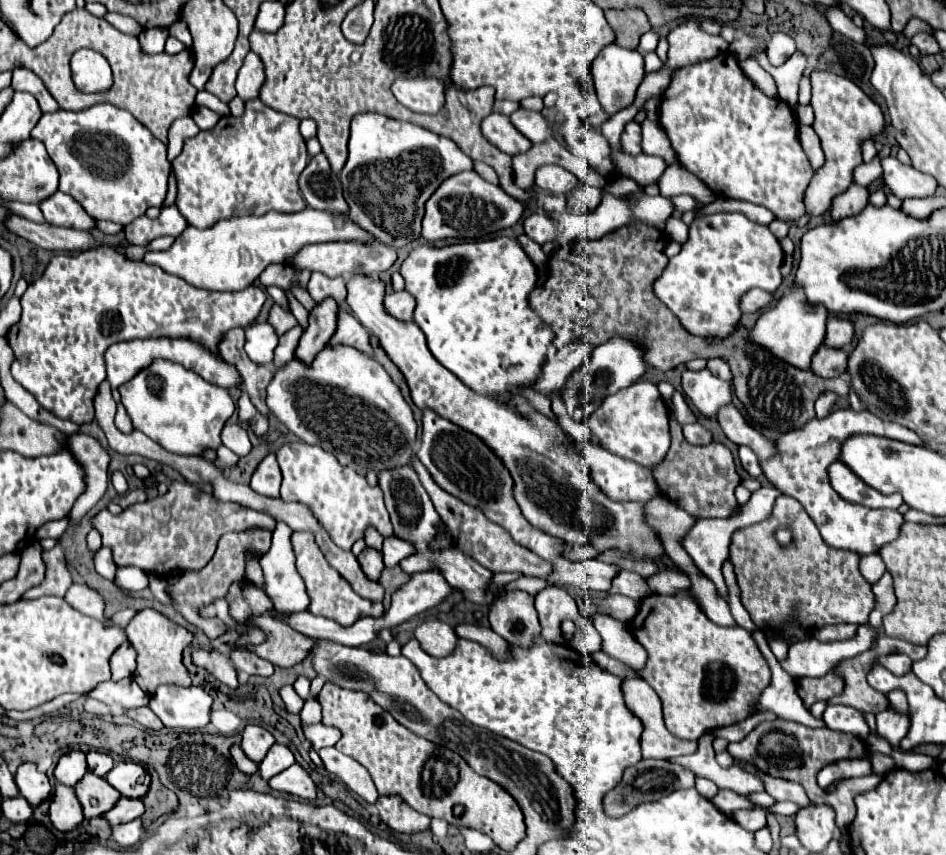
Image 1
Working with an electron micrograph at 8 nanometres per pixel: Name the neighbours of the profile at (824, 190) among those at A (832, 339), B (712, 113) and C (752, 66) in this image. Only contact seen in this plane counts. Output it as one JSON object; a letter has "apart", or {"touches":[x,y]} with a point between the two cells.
{"A":"apart","B":{"touches":[805,191]},"C":"apart"}

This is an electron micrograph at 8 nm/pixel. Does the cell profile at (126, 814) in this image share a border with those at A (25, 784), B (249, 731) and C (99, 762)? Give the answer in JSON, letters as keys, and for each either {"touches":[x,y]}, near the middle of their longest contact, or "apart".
{"A":"apart","B":"apart","C":"apart"}

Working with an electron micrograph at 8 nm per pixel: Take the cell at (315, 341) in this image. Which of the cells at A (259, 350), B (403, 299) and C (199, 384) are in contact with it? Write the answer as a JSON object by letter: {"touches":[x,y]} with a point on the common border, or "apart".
{"A":"apart","B":"apart","C":"apart"}

